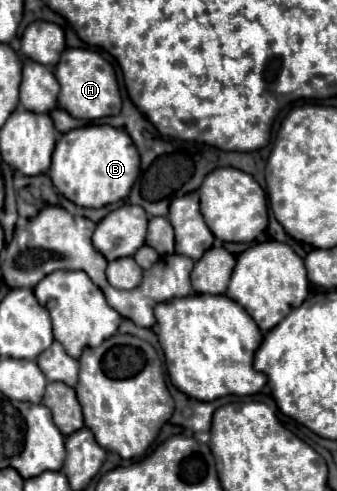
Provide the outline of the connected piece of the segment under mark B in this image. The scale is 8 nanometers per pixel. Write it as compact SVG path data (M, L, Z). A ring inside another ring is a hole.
M83 126L61 136L47 174L59 194L73 204L81 208L103 208L129 196L131 184L139 176L139 152L123 128Z

